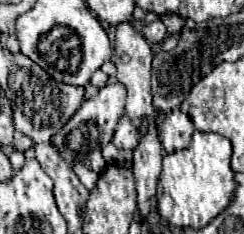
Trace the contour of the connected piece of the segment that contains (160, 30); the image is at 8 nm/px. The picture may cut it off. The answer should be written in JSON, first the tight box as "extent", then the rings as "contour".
{"extent":[143,19,167,43],"contour":[[[157,19],[157,21],[153,21],[153,23],[147,23],[147,25],[145,25],[143,35],[145,35],[145,39],[147,39],[149,43],[161,43],[161,41],[165,39],[167,31],[165,31],[165,25]]]}

